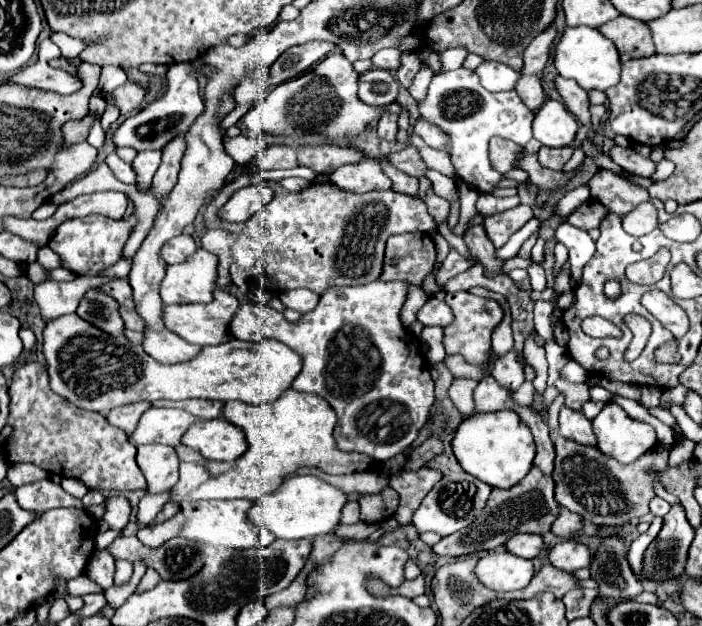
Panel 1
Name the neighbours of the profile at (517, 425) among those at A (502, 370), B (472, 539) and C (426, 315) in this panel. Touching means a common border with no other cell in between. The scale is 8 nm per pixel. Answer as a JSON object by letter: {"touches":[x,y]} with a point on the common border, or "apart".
{"A":"apart","B":{"touches":[516,483]},"C":"apart"}

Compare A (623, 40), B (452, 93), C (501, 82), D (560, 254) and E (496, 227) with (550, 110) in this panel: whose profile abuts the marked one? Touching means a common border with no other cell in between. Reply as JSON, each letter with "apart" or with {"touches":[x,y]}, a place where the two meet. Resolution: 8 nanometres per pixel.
{"A":"apart","B":{"touches":[532,126]},"C":"apart","D":"apart","E":"apart"}

